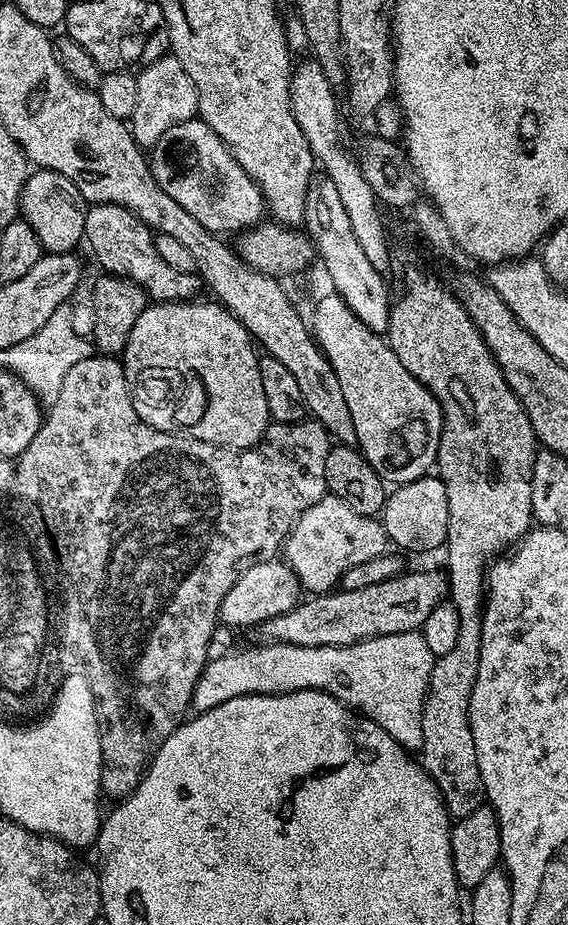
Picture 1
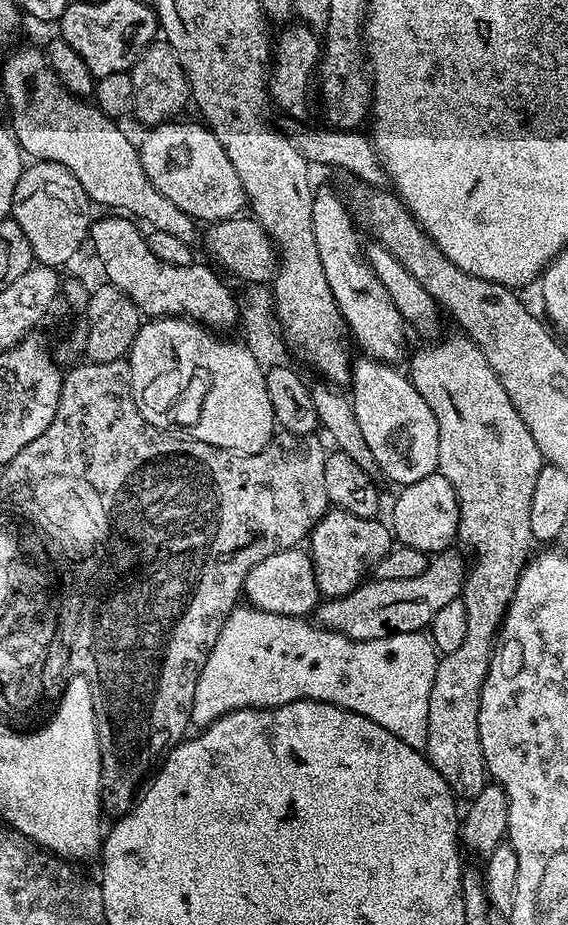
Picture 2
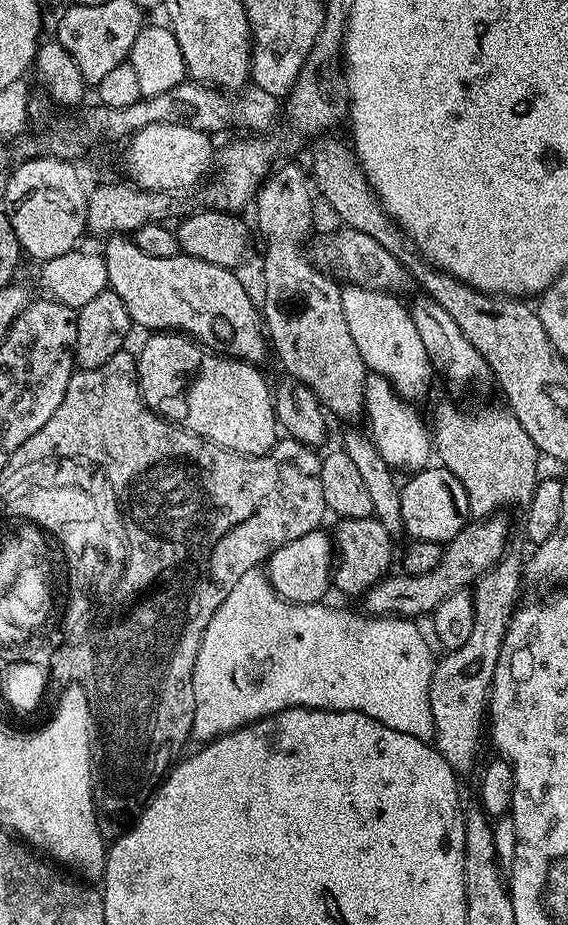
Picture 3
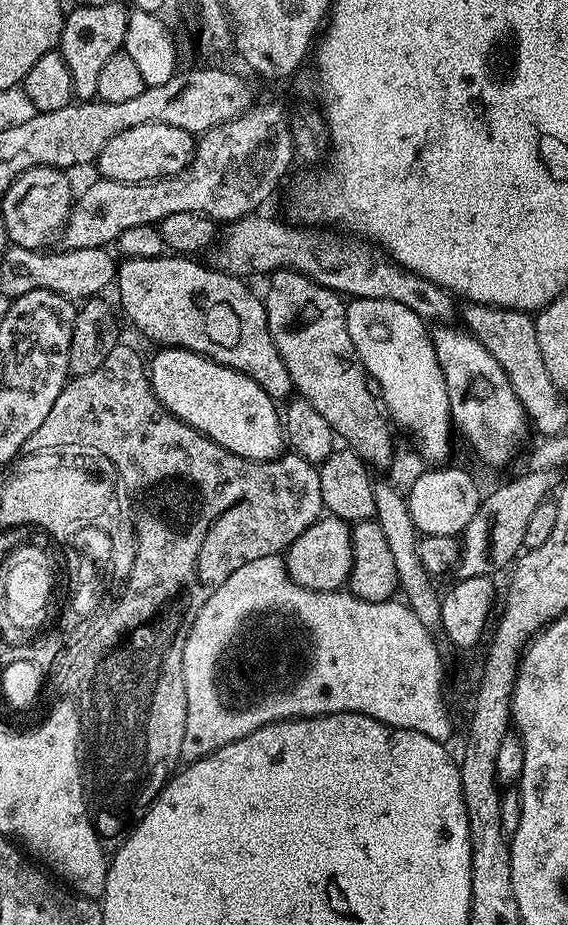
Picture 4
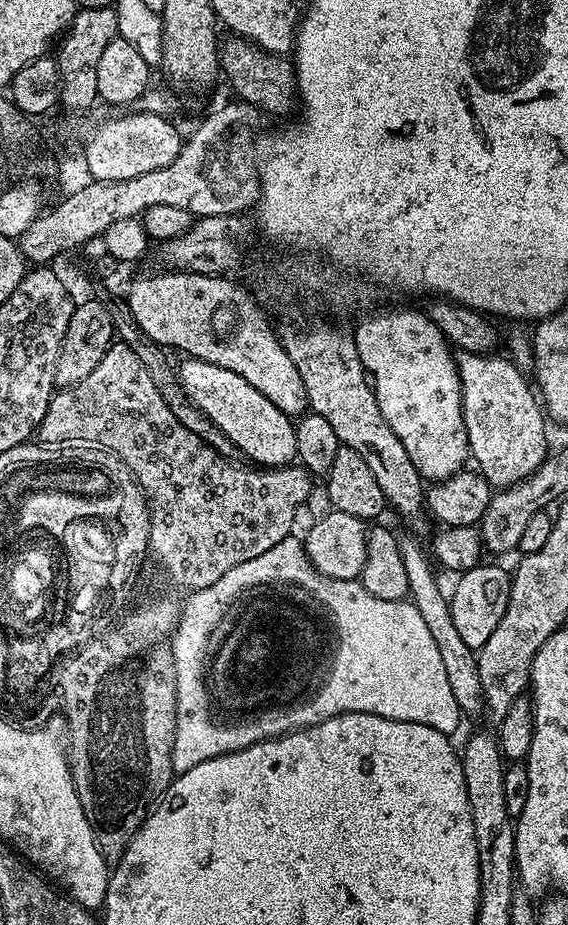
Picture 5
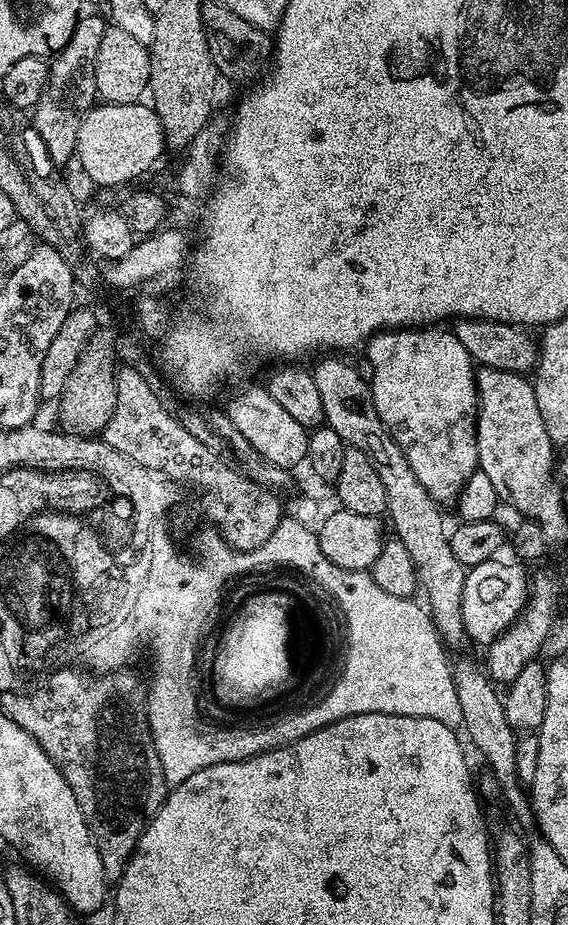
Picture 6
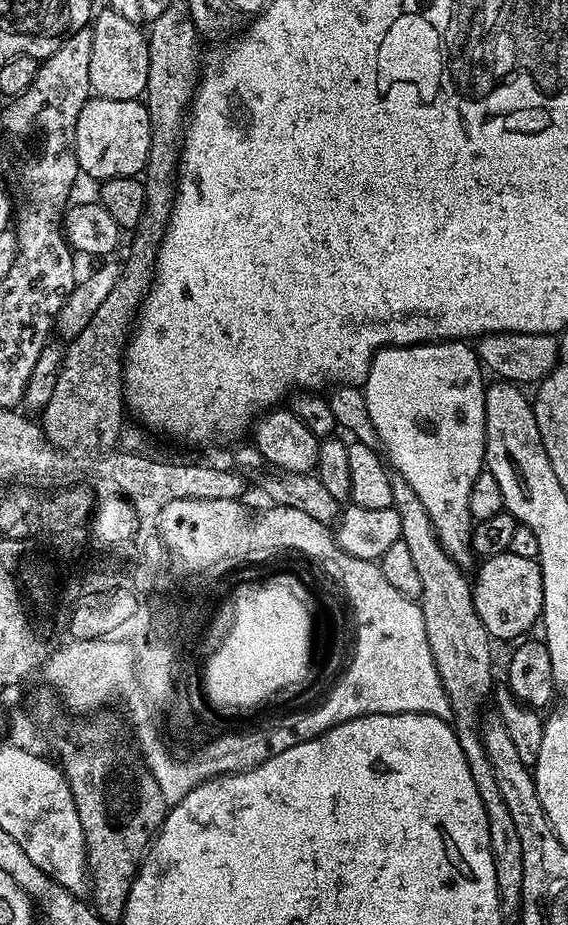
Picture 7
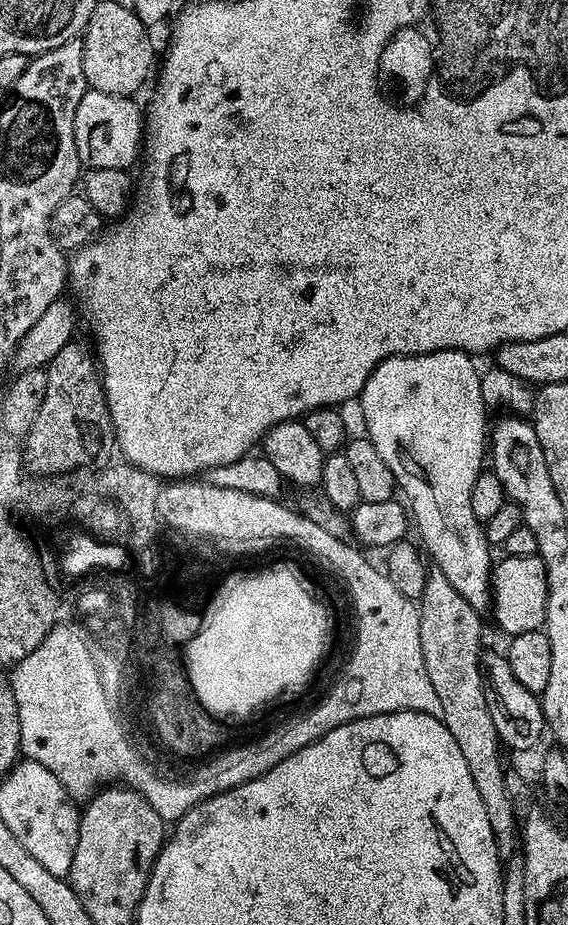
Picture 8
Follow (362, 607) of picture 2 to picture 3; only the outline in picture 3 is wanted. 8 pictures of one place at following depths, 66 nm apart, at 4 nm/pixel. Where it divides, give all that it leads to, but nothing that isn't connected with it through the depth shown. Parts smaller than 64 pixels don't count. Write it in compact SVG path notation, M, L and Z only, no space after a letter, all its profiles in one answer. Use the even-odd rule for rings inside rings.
M478 518L464 525L464 529L443 545L440 561L430 574L405 576L389 574L375 584L362 597L363 611L369 616L394 616L397 618L427 617L450 594L471 589L509 551L508 528L500 518Z

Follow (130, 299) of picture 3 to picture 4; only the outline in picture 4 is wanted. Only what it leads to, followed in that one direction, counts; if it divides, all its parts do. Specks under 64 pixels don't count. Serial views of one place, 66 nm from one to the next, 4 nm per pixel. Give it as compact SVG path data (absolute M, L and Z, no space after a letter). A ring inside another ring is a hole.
M165 254L158 258L127 258L119 261L114 289L120 295L120 304L124 307L124 312L128 315L128 320L145 336L148 340L153 340L156 346L167 346L169 348L185 348L191 352L197 352L203 356L209 356L214 362L225 364L228 368L238 370L242 374L246 374L254 382L258 382L258 386L262 386L262 390L266 390L266 394L277 402L284 402L293 395L294 389L292 379L290 378L290 370L286 370L286 362L282 362L282 354L278 354L278 346L274 346L274 338L270 334L270 326L266 318L266 310L264 309L264 301L259 295L255 296L250 289L247 288L245 281L238 276L231 276L226 272L220 272L219 269L209 266L207 263L199 264L199 259L189 258L184 254Z

